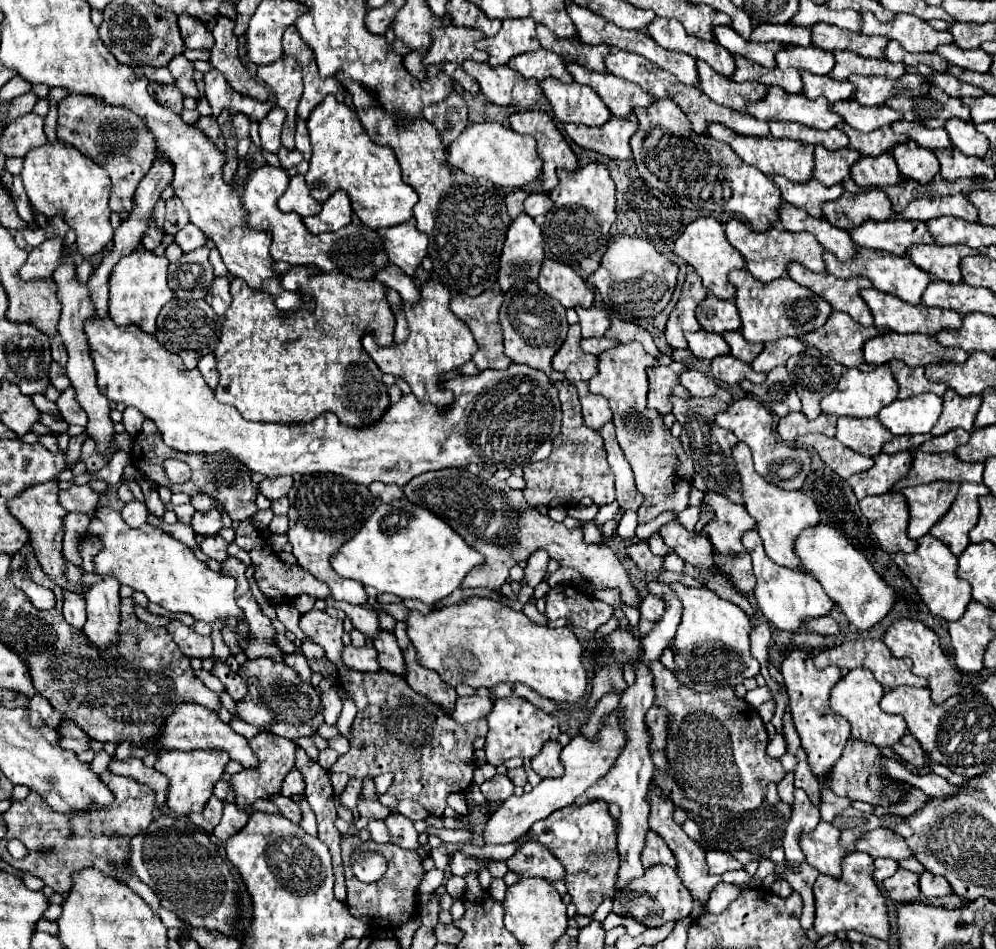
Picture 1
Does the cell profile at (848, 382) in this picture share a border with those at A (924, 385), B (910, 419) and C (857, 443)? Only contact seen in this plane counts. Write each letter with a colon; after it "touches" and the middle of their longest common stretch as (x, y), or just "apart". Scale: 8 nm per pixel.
A: touches (894, 379)
B: touches (885, 405)
C: touches (857, 417)

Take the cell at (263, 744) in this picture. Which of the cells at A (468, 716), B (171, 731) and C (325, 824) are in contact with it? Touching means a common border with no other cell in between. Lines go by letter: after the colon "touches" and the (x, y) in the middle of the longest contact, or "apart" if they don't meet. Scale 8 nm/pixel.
A: apart
B: touches (255, 754)
C: touches (295, 757)

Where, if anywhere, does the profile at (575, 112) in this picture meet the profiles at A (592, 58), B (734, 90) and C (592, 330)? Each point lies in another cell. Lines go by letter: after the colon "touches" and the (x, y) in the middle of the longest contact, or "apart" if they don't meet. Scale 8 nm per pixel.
A: apart
B: apart
C: apart

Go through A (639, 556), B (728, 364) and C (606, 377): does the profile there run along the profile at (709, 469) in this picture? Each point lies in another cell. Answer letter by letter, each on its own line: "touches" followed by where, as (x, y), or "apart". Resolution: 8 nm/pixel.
A: apart
B: apart
C: touches (690, 459)

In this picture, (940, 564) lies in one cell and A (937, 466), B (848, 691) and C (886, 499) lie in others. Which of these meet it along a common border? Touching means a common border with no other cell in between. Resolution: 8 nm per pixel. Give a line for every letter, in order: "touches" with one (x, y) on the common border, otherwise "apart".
A: apart
B: apart
C: touches (908, 552)

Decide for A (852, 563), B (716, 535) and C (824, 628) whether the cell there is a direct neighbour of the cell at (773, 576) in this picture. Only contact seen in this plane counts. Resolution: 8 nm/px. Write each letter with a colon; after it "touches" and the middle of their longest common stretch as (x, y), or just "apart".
A: touches (821, 586)
B: touches (750, 558)
C: touches (815, 617)

